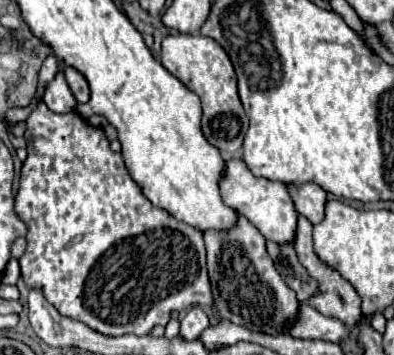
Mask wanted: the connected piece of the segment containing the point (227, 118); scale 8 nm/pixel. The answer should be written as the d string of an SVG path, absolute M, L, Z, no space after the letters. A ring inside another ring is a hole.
M169 35L161 47L163 67L185 87L199 95L203 103L203 135L223 155L237 155L247 133L247 113L237 95L235 69L217 41L203 35Z

